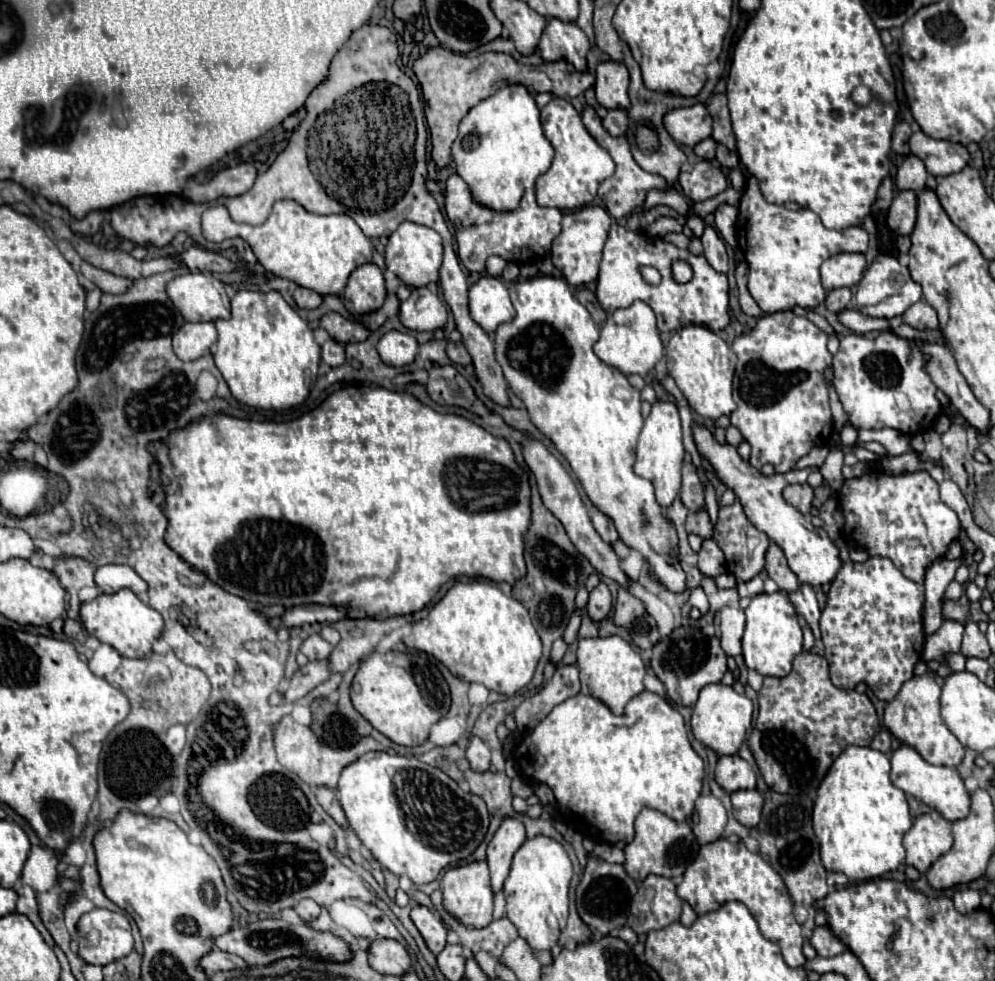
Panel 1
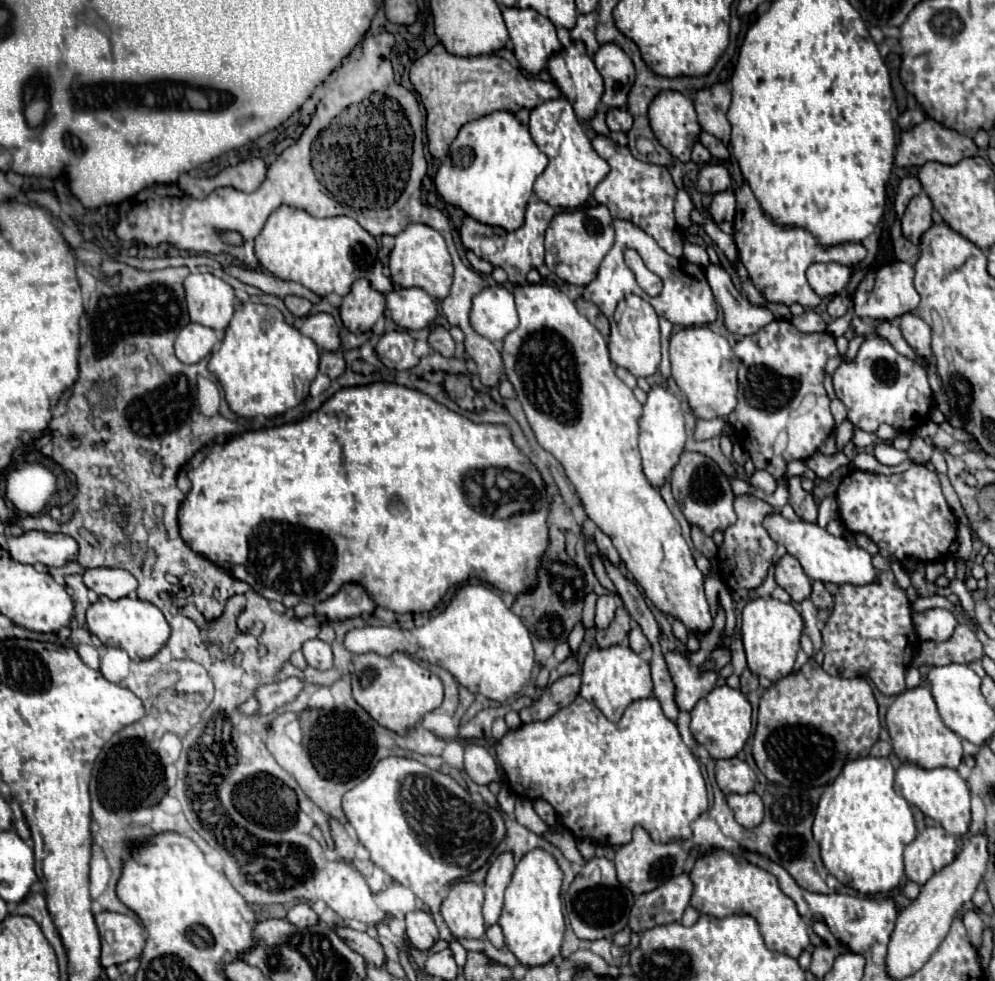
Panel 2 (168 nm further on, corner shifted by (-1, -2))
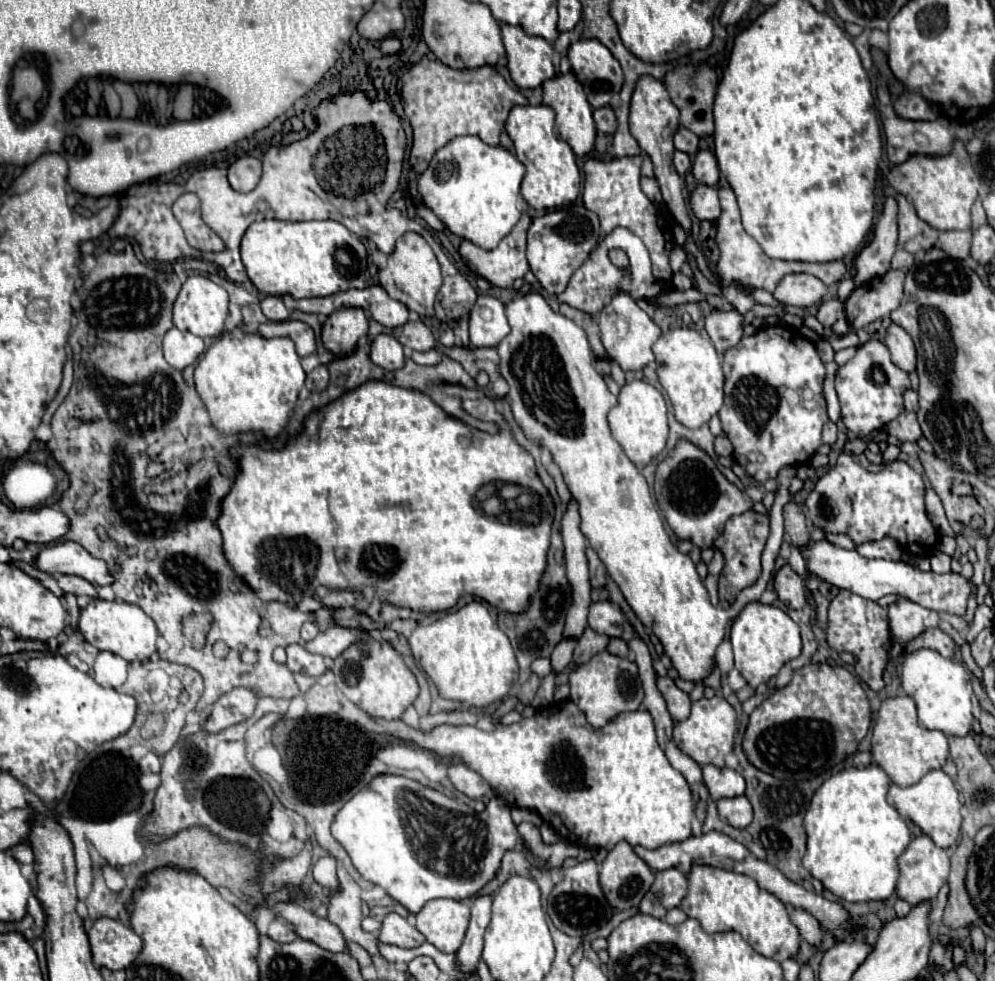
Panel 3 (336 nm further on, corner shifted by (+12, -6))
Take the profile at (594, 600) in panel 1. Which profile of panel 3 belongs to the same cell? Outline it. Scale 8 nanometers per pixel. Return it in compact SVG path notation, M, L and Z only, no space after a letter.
M599 601L591 603L589 609L589 627L601 635L607 637L621 637L625 619L621 615L621 609L615 607L611 601Z

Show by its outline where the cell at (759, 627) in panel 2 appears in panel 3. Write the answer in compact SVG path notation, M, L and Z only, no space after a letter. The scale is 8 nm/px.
M759 601L747 603L741 615L733 621L731 645L735 653L735 667L753 689L775 677L787 661L799 657L803 647L799 625L783 609L763 605Z

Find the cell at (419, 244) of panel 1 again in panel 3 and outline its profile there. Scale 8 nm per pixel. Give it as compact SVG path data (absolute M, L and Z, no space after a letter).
M405 233L387 259L387 267L379 271L379 285L389 293L391 299L401 301L409 311L415 311L421 317L433 317L435 295L441 285L441 269L435 261L433 249L423 241L419 233Z

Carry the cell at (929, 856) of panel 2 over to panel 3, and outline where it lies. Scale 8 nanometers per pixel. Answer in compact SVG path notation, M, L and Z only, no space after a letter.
M921 835L909 843L909 847L899 857L901 877L897 883L897 897L907 901L909 905L919 905L925 901L933 901L939 889L947 883L949 875L949 855L945 849L939 849L927 835Z

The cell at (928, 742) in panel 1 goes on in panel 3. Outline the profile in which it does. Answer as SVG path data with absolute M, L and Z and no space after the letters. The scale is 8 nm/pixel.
M909 695L889 697L881 703L881 709L875 719L873 737L871 737L871 755L873 761L889 775L889 779L899 787L915 785L925 773L941 769L949 755L947 737L941 731L929 731L919 727L915 701Z

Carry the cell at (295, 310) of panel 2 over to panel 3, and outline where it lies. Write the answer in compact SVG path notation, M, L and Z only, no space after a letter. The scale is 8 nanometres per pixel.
M265 297L261 301L261 311L269 321L285 321L289 317L289 311L283 305L281 297Z

